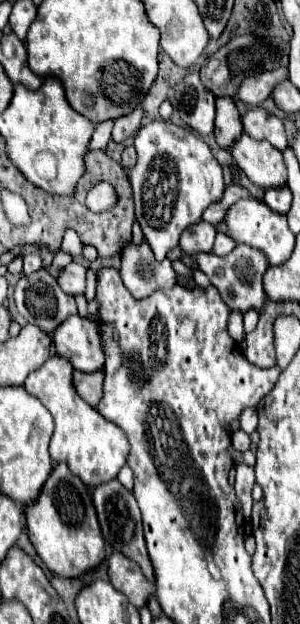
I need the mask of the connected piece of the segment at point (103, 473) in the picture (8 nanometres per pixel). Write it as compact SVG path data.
M50 357L42 369L30 373L26 379L24 389L38 397L42 405L50 411L54 417L54 433L50 439L50 457L54 463L64 461L68 469L80 477L80 481L88 487L96 487L100 483L116 479L118 471L126 465L130 443L122 429L114 427L110 421L106 421L94 407L86 405L82 397L74 391L72 385L72 365L70 361L64 361L64 357Z

